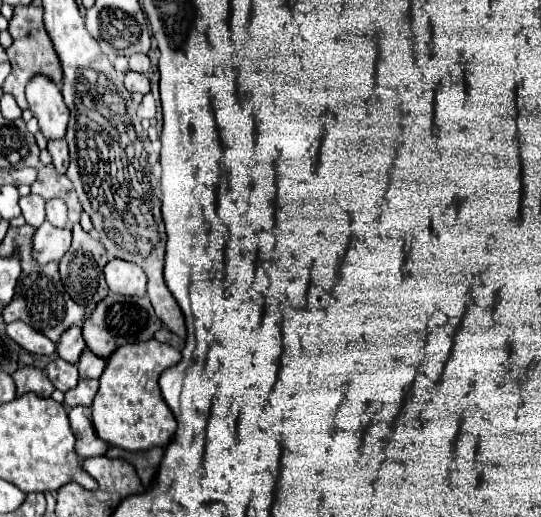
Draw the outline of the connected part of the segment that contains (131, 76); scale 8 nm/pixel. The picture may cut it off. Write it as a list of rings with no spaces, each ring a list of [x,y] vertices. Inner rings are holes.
[[[128,71],[128,73],[126,73],[124,83],[126,83],[126,89],[128,89],[130,93],[136,93],[136,91],[138,91],[138,93],[142,93],[142,95],[150,93],[150,79],[148,79],[148,75]]]

